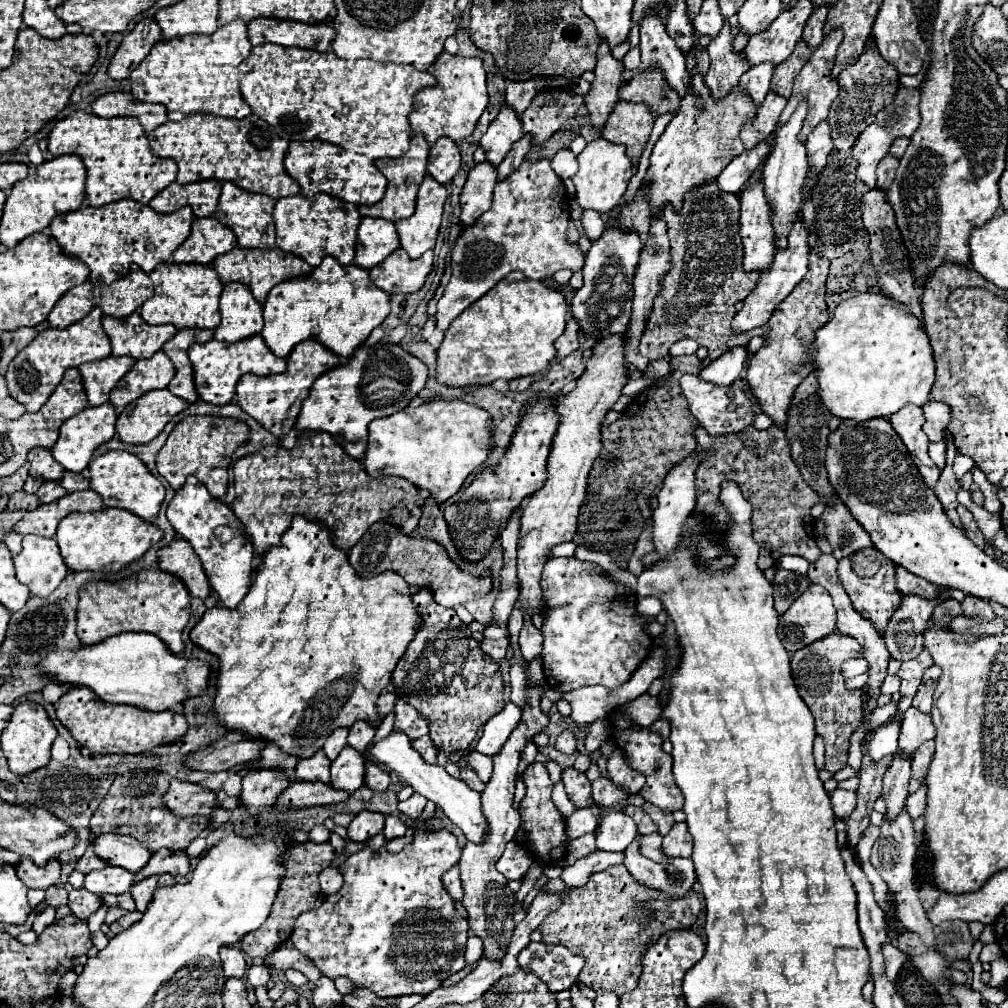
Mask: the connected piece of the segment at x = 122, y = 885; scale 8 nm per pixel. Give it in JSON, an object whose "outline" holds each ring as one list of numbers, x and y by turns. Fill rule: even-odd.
{"outline":[[106,866,98,872,90,872,84,880,84,888,92,894,124,894,134,882,134,874,122,868]]}

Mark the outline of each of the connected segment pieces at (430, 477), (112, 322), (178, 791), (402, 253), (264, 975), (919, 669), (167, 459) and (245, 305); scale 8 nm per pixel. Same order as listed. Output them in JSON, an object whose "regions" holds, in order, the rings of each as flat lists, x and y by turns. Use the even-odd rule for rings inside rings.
{"regions":[[[434,400,418,408,408,406,370,422,364,470,372,478,406,478,420,490,428,490,430,498,442,504,452,498,468,474,486,460,492,440,490,430,490,414,462,400]],[[132,314,128,318,102,318,104,332,110,338,112,344,112,356,132,356,136,360,140,358,152,358,164,342,168,342,176,328,172,324,162,326,150,326,142,320,140,314]],[[176,778,170,780,170,788,164,794,164,806,180,818,210,816,214,812,214,802,216,794,212,790]],[[398,248,384,262,380,262,380,266,374,266,370,270,370,278,380,290,386,290,388,294,410,294,424,286,424,280,432,270,432,262,432,250,412,260,408,258,406,250]],[[260,964,260,966,250,966,250,968,248,968,248,974,246,974,246,982,248,982,250,986,258,988,258,986,266,986,266,984,270,982,270,976,272,976,272,970,266,968,264,964]],[[924,648,916,660,908,660,900,666,898,676,902,680,900,692,902,692,902,700,898,704,898,712,906,712,906,708,912,706,912,698,918,692,918,686,922,684,922,674,932,666,932,654,928,654,928,650]],[[188,416,176,424,166,444,156,456,156,468,160,476,168,480,168,484,178,490,188,476,196,476,214,498,222,498,228,488,228,466,232,454,238,446,248,442,248,426,236,418,220,418,220,416]],[[238,282,224,286,220,296,220,316,222,322,214,330,214,338,222,342,240,342,260,334,264,328,262,306,252,298,252,292]]]}

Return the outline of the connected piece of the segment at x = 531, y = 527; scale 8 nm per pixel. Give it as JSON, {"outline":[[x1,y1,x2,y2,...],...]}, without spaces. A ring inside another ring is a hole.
{"outline":[[606,336,598,340,584,374,576,382,576,388,562,396,562,400,558,398,556,412,560,414,560,430,552,440,552,450,548,456,548,480,544,488,534,492,522,504,522,526,518,538,518,592,522,604,532,608,532,614,542,612,538,606,542,600,540,576,548,560,548,552,554,544,570,542,576,534,578,512,588,488,588,472,602,450,600,420,620,398,622,386,626,384,626,366,622,354,624,342,624,336]]}

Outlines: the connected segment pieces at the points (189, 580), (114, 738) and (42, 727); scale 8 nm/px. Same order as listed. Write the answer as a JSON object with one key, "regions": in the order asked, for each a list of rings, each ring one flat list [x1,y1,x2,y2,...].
{"regions":[[[178,538,170,546,158,550,158,566,160,570,180,578,186,584,190,596,206,598,210,594,210,584,202,570,200,558,194,554,186,540]],[[70,688,58,702,56,718,70,730,78,746,88,748,92,754,144,754,156,746,170,744,186,732,184,714,170,710,150,712,136,706,104,704,90,688]],[[22,702,20,706,16,706,8,728,2,732,2,752,8,758,10,770,18,776,26,776,38,768,44,768,50,762,50,748,56,736,58,732,44,706,34,702]]]}

